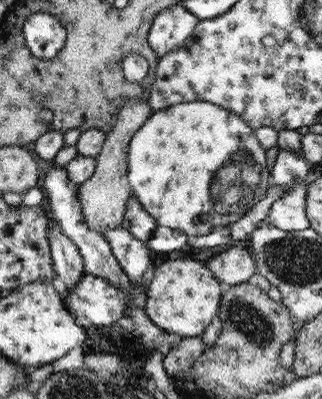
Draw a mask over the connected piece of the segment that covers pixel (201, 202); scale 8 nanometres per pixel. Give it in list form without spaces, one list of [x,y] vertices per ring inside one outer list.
[[[195,101],[155,111],[131,140],[129,153],[133,196],[158,226],[185,233],[189,239],[206,236],[216,227],[227,227],[241,219],[269,188],[267,179],[271,171],[266,164],[266,149],[245,120],[221,105]]]

